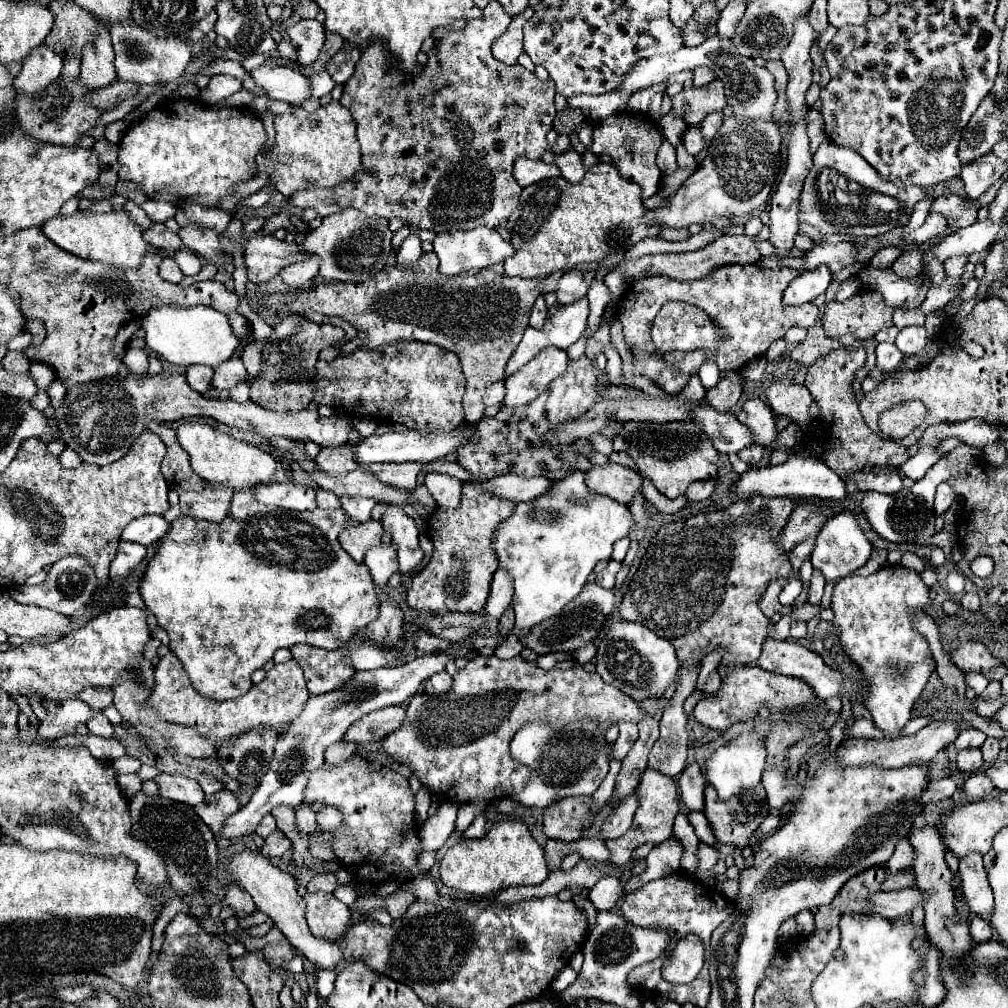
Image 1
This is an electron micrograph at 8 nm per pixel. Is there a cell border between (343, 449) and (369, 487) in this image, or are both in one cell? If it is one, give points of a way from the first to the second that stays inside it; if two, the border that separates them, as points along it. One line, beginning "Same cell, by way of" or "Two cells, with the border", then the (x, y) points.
Two cells, with the border (315, 462), (324, 472), (340, 476), (345, 476), (348, 472), (356, 470), (360, 464)

